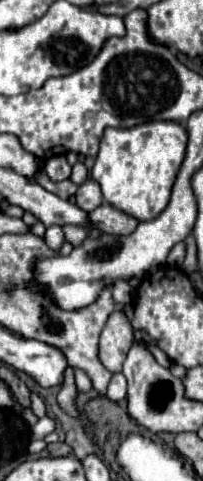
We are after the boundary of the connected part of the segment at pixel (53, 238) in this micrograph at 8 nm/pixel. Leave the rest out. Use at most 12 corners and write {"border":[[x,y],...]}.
{"border":[[59,225],[47,227],[43,239],[53,251],[65,243]]}

